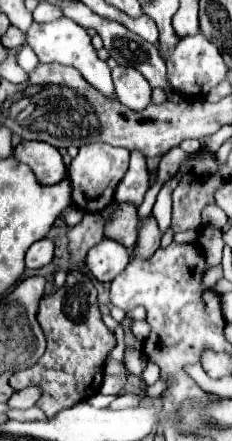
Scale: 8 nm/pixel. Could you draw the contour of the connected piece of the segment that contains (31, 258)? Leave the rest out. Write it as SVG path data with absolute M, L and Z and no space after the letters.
M40 239L30 245L26 251L26 267L28 269L40 269L52 261L54 255L54 243L50 239Z

